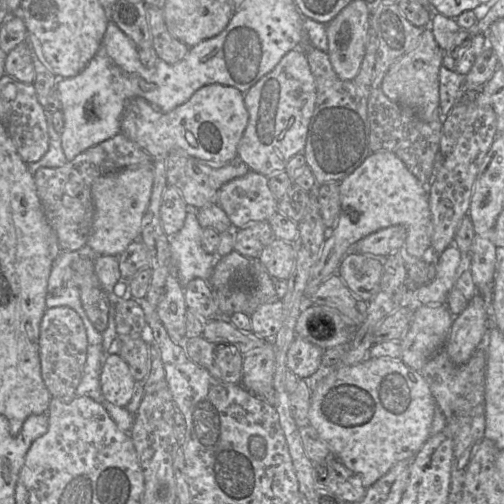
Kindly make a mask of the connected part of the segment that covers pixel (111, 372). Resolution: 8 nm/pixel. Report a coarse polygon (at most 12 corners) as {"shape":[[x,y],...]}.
{"shape":[[109,353],[101,374],[106,400],[126,407],[138,382],[128,363]]}

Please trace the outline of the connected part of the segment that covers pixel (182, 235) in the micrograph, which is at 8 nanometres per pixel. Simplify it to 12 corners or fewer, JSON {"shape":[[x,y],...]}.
{"shape":[[188,207],[170,237],[171,267],[183,288],[209,283],[218,258],[202,248],[204,228]]}

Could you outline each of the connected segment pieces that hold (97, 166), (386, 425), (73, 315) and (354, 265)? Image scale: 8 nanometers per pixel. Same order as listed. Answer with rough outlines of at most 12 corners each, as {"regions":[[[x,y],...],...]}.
{"regions":[[[119,132],[34,173],[62,251],[88,243],[93,181],[151,162]],[[324,370],[308,419],[367,489],[430,436],[420,372]],[[47,308],[39,356],[52,398],[71,402],[84,372],[86,328]],[[349,251],[337,271],[365,302],[376,294],[383,264]]]}

